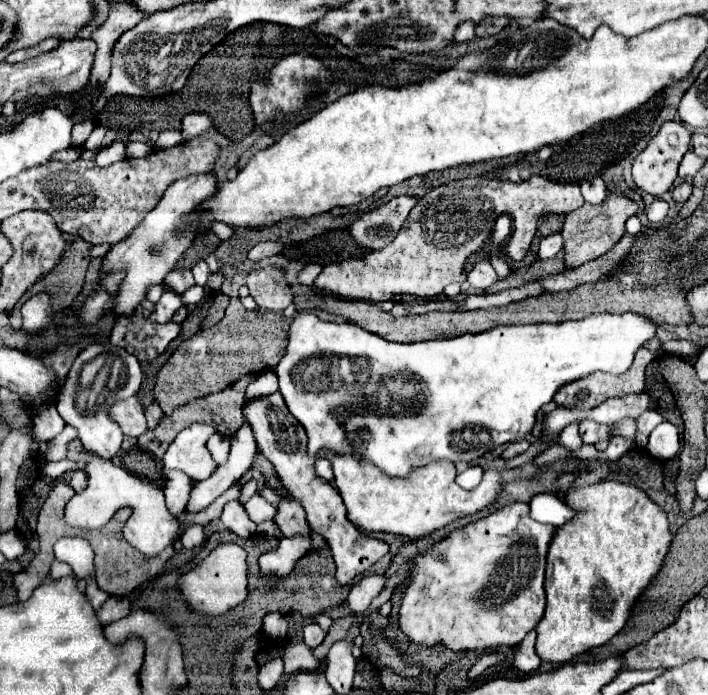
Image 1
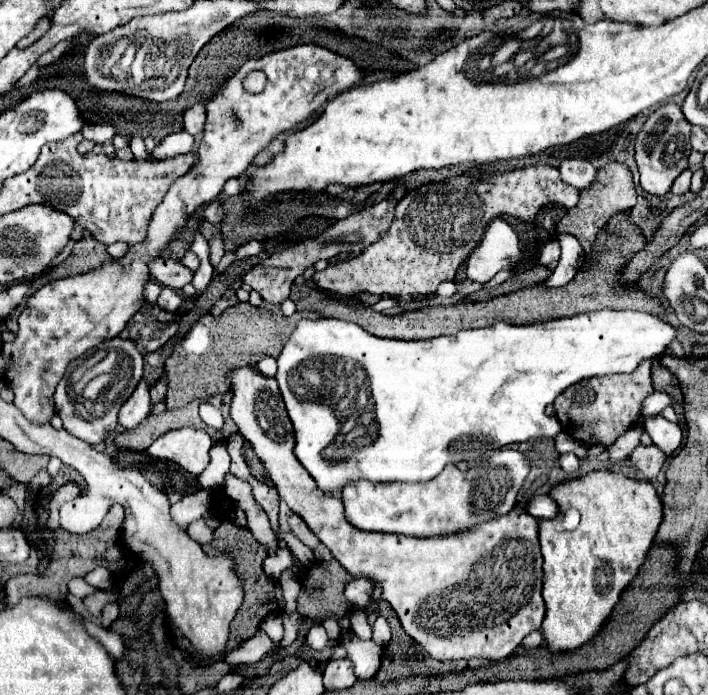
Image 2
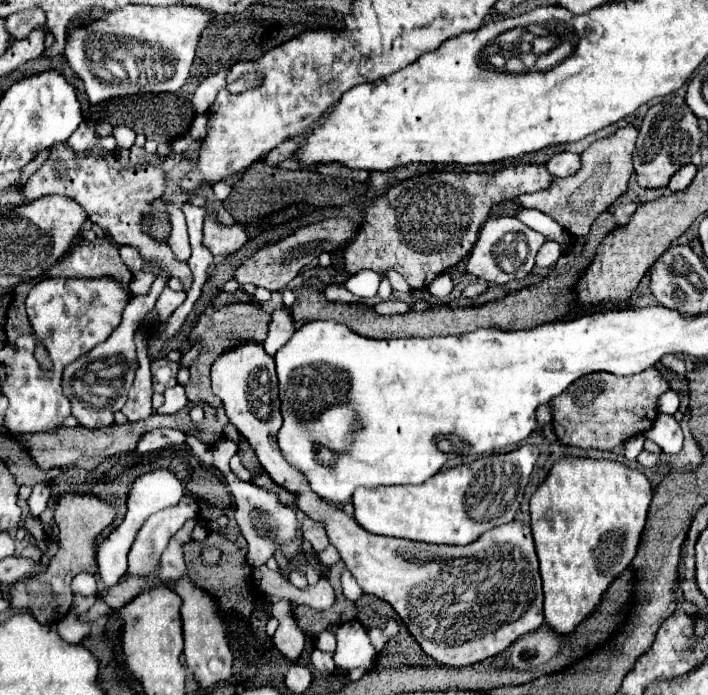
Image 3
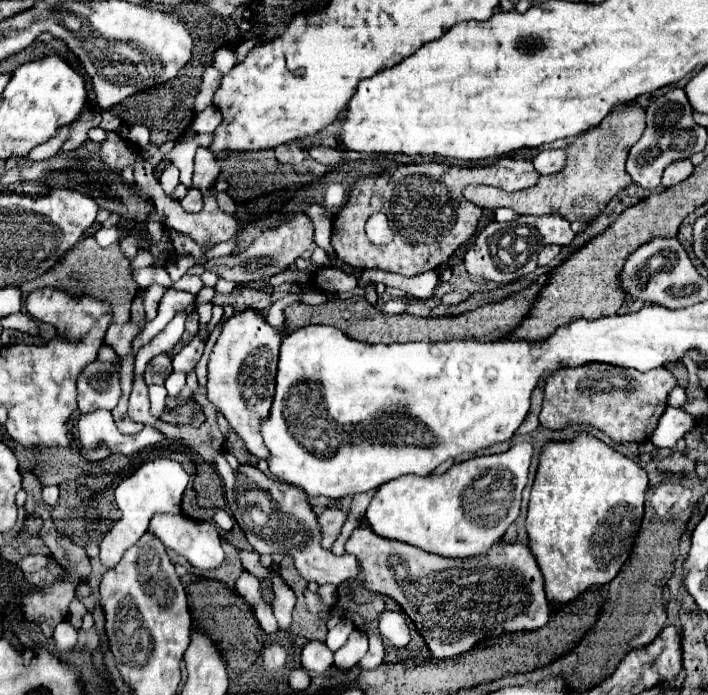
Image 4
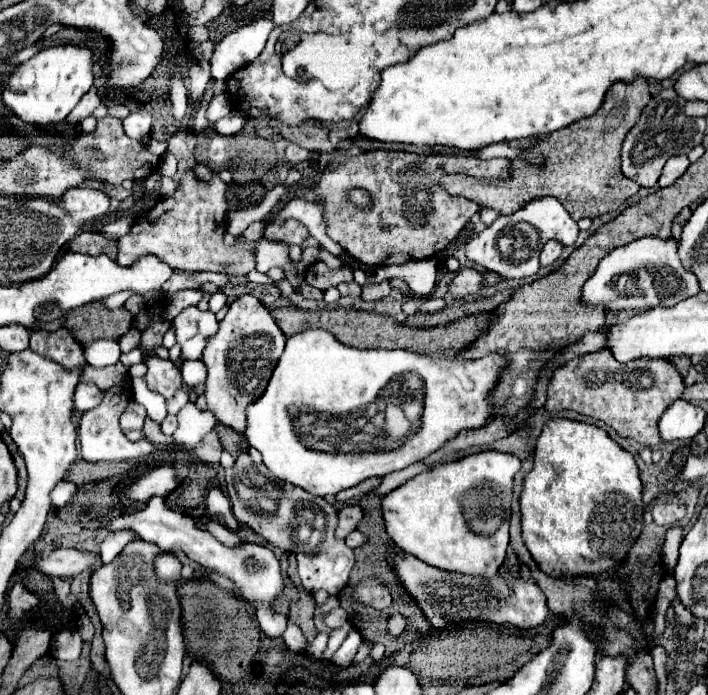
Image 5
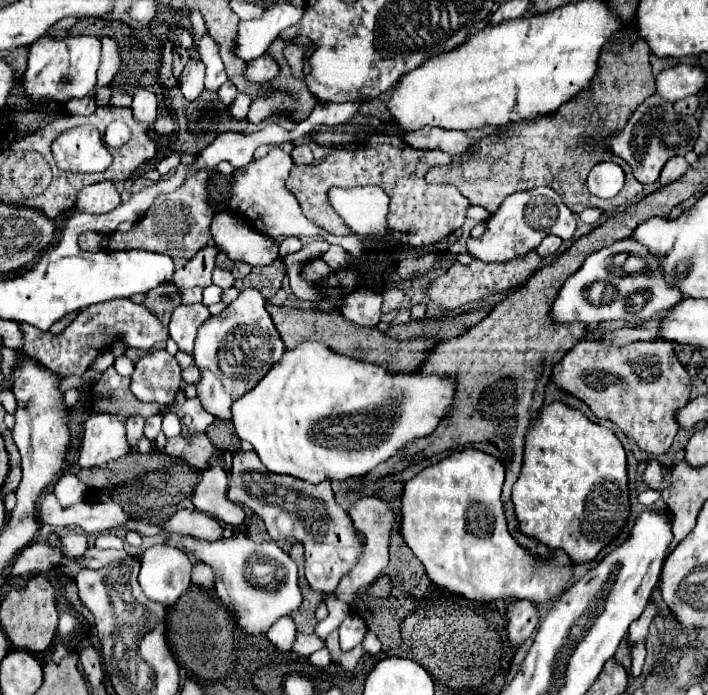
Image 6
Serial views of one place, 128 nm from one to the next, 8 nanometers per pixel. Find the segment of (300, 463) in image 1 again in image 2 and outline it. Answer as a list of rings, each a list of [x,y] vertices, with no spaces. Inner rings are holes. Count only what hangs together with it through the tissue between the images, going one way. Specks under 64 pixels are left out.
[[[248,364],[244,368],[236,368],[236,372],[228,372],[228,380],[230,380],[230,392],[232,392],[232,402],[230,402],[230,416],[234,420],[234,424],[238,426],[238,432],[252,444],[256,456],[262,460],[264,468],[268,470],[268,476],[270,480],[274,482],[274,486],[278,488],[278,494],[280,498],[290,506],[290,510],[294,514],[298,514],[306,524],[308,528],[320,538],[320,542],[330,548],[330,552],[334,554],[334,558],[346,568],[348,574],[352,576],[364,576],[368,580],[372,580],[376,586],[382,588],[382,598],[386,602],[390,602],[390,606],[394,608],[394,612],[398,614],[400,622],[402,622],[402,628],[404,632],[414,638],[434,660],[472,660],[472,658],[486,658],[486,660],[502,660],[506,656],[510,656],[518,646],[520,642],[540,630],[542,626],[542,620],[544,620],[544,600],[542,600],[542,556],[540,556],[540,544],[538,544],[538,520],[532,518],[528,512],[524,510],[518,510],[514,508],[512,512],[508,512],[506,516],[500,516],[496,520],[490,520],[490,522],[484,522],[480,524],[478,528],[470,530],[470,532],[460,532],[456,536],[442,536],[442,538],[408,538],[408,536],[398,536],[398,534],[372,534],[372,532],[364,532],[364,530],[358,530],[354,528],[352,524],[348,524],[346,516],[344,516],[344,504],[340,498],[334,498],[334,496],[328,496],[324,494],[316,482],[312,480],[312,476],[304,470],[304,466],[296,460],[292,448],[294,448],[294,432],[292,432],[292,422],[286,414],[286,408],[284,408],[284,402],[282,402],[282,394],[278,390],[278,382],[276,378],[268,378],[268,376],[260,376],[258,368]]]

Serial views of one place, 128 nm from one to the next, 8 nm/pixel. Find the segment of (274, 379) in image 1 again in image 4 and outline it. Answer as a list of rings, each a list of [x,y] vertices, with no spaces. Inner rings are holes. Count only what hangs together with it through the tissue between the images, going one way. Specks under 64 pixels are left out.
[[[302,290],[290,294],[290,296],[280,298],[278,302],[274,302],[274,304],[270,306],[270,310],[268,310],[268,314],[266,314],[266,320],[268,320],[274,328],[278,328],[280,332],[284,332],[284,314],[282,314],[282,312],[284,312],[284,308],[286,308],[288,304],[300,302],[300,298],[302,298]]]

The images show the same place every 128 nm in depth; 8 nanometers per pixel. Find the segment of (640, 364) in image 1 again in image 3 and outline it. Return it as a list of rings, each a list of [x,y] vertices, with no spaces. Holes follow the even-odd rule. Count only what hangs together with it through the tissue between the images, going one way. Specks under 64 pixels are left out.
[[[648,368],[634,376],[612,376],[610,372],[594,372],[594,374],[582,376],[580,380],[576,380],[576,384],[568,386],[568,392],[562,392],[560,396],[554,396],[550,400],[554,434],[564,444],[574,444],[580,448],[614,450],[616,446],[620,446],[620,442],[626,442],[638,434],[644,434],[648,428],[652,428],[658,416],[658,398],[666,390],[670,390],[670,386],[656,368]]]

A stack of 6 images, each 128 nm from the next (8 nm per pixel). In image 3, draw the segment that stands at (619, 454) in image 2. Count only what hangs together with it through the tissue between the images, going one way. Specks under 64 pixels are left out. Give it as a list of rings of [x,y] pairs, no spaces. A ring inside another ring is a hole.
[[[642,434],[626,440],[626,442],[624,442],[624,456],[626,456],[628,460],[636,460],[636,456],[644,450],[644,440],[646,440],[646,438],[644,438]]]

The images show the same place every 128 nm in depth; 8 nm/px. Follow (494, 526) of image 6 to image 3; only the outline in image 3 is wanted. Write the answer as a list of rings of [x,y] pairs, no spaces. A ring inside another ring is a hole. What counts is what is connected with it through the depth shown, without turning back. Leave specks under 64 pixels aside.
[[[522,444],[512,452],[486,456],[438,472],[424,484],[379,486],[374,490],[360,487],[352,496],[356,508],[354,518],[372,534],[462,546],[482,536],[486,530],[514,520],[536,460],[538,448],[534,444]]]

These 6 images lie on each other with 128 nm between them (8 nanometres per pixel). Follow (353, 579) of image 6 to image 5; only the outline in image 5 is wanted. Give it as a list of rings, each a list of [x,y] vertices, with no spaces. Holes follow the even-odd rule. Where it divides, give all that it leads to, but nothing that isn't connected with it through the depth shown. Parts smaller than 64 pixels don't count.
[[[358,504],[344,506],[340,510],[338,518],[340,518],[340,522],[338,522],[338,528],[336,528],[336,536],[344,538],[344,536],[348,536],[364,520],[364,512],[362,512],[362,508]]]

